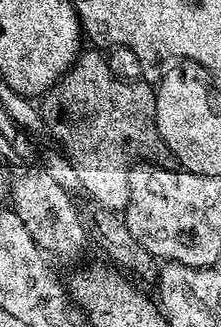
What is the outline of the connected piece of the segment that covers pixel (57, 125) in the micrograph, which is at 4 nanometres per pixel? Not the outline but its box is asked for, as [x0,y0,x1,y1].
[40,50,174,212]

